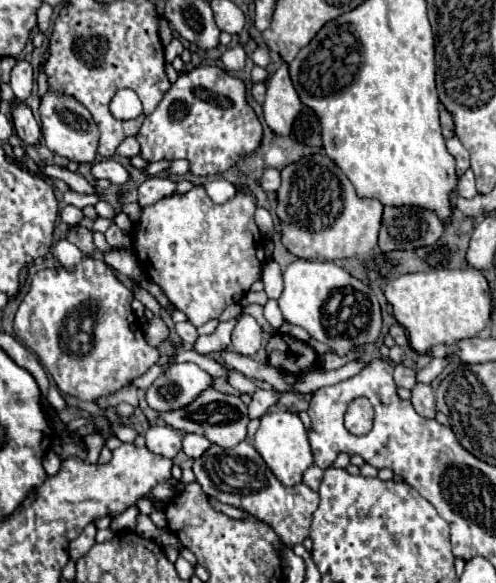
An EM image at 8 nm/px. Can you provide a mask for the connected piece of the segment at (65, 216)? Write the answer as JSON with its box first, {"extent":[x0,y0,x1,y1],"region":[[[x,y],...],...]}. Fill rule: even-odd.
{"extent":[60,205,82,227],"region":[[[66,205],[66,207],[60,211],[60,219],[62,219],[62,223],[66,223],[68,227],[74,227],[74,225],[78,225],[78,221],[82,219],[82,209],[72,207],[72,205]]]}

